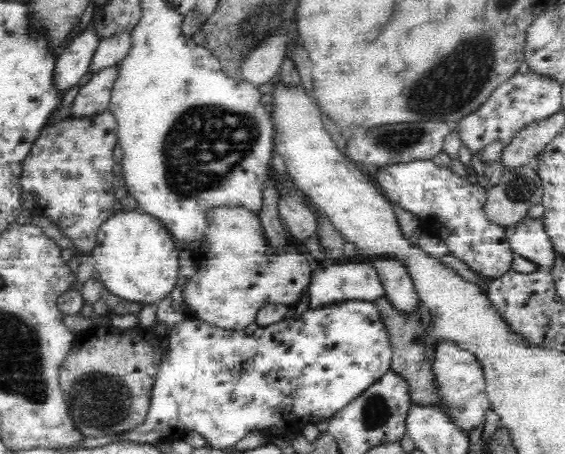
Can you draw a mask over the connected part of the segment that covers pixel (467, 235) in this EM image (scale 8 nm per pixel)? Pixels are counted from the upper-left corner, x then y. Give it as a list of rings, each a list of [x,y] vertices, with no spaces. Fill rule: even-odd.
[[[415,160],[408,161],[406,164],[380,167],[374,177],[383,192],[390,197],[391,204],[401,206],[419,218],[429,242],[437,248],[446,251],[452,257],[458,257],[484,279],[494,280],[511,270],[513,253],[507,238],[508,232],[504,232],[504,227],[490,223],[490,220],[486,219],[484,204],[486,204],[487,191],[475,181],[457,176],[449,167],[440,167],[432,160]]]

